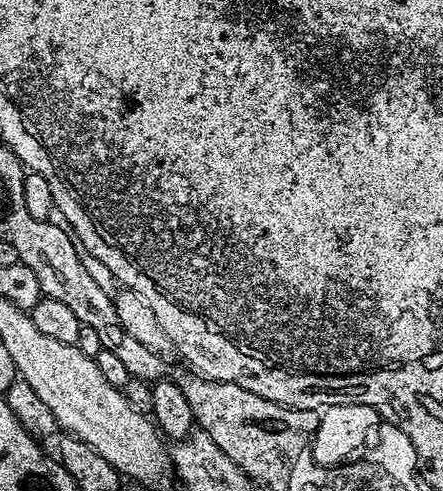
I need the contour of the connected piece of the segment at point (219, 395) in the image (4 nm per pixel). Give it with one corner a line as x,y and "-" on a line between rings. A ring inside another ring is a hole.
185,371
175,373
172,379
180,386
184,398
192,406
197,427
209,434
216,446
219,446
220,450
223,450
224,454
227,454
228,458
236,462
242,470
258,468
258,464
266,468
266,460
262,460
262,456
266,456
266,440
258,436
258,428
266,428
266,424
290,424
294,416
286,416
286,412
291,408
260,398
258,394
244,390
235,383
221,383
199,373
-
250,428
254,428
254,432
250,432

